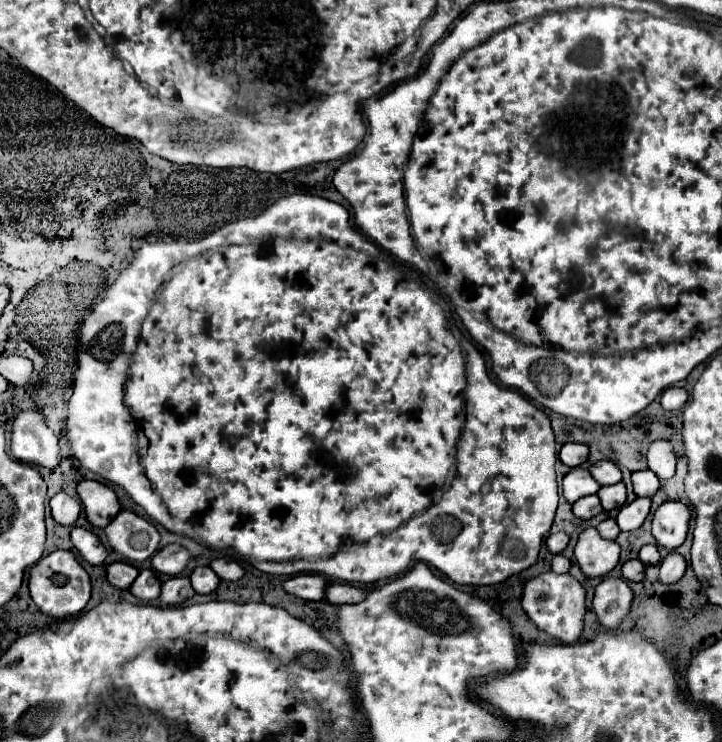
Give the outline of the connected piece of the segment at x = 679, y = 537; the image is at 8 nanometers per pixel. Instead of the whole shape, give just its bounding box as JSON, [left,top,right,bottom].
[653,501,691,551]

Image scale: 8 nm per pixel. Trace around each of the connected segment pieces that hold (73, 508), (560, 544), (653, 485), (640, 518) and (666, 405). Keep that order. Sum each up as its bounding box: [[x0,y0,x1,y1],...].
[[49,493,81,527],[545,533,569,555],[631,469,659,497],[615,499,651,531],[661,387,689,411]]

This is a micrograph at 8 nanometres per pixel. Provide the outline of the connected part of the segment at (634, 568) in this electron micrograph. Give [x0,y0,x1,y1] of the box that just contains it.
[623,559,645,581]

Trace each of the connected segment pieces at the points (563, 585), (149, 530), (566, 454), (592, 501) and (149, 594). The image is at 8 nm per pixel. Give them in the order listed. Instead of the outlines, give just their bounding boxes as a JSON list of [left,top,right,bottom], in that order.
[[523,571,585,645],[105,511,159,561],[559,443,589,467],[573,495,603,519],[129,569,161,601]]

